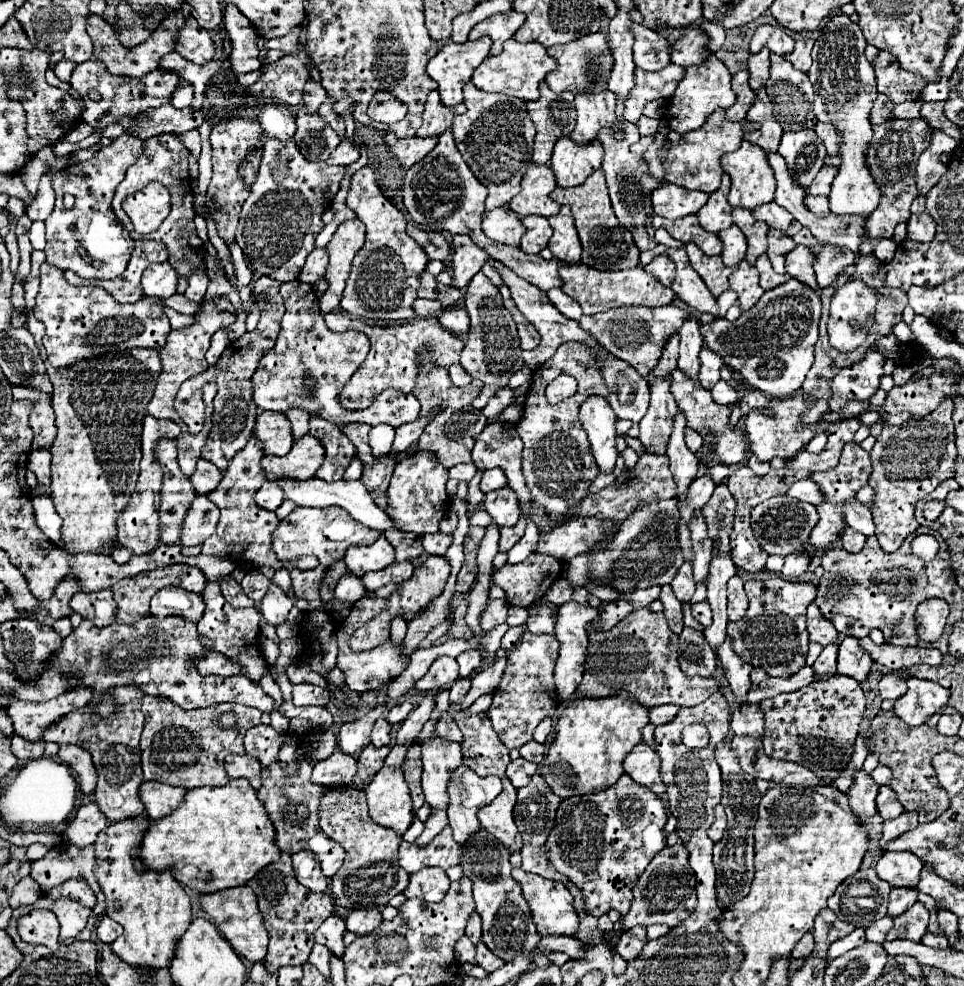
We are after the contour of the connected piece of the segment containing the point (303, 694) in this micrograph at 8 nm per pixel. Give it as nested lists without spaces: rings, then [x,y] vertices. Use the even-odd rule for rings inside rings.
[[[296,685],[294,687],[294,705],[328,705],[330,691],[314,685]]]

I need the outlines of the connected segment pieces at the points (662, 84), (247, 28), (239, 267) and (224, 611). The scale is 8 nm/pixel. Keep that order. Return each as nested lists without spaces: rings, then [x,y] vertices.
[[[668,63],[668,67],[658,73],[636,69],[634,73],[636,85],[632,87],[626,99],[624,119],[630,123],[638,123],[638,119],[642,117],[644,105],[654,99],[668,99],[674,93],[682,75],[684,75],[684,67],[678,67],[674,63]]]
[[[226,5],[224,9],[224,29],[228,31],[230,39],[232,39],[232,53],[228,57],[230,61],[230,73],[226,75],[230,79],[230,87],[232,89],[236,85],[236,75],[248,73],[248,71],[256,71],[260,69],[260,61],[258,61],[258,33],[254,31],[252,23],[234,7],[234,5]]]
[[[230,243],[230,253],[232,253],[232,265],[234,265],[234,279],[232,279],[232,287],[238,291],[246,285],[252,283],[252,269],[242,253],[242,249],[236,243]]]
[[[218,581],[207,583],[204,603],[206,603],[206,611],[204,611],[202,619],[198,621],[198,633],[202,637],[208,637],[206,645],[230,659],[238,659],[244,665],[242,673],[246,677],[250,677],[254,683],[258,683],[264,673],[264,667],[262,667],[264,659],[258,651],[258,639],[256,639],[260,633],[258,609],[252,609],[252,607],[250,609],[234,609],[230,603],[226,603]]]

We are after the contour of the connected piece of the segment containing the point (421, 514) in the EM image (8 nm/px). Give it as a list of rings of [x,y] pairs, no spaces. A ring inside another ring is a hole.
[[[418,451],[406,459],[402,459],[392,475],[388,487],[388,509],[386,513],[392,517],[398,529],[412,531],[418,535],[438,533],[440,519],[448,511],[448,495],[446,495],[448,469],[442,467],[430,451]]]

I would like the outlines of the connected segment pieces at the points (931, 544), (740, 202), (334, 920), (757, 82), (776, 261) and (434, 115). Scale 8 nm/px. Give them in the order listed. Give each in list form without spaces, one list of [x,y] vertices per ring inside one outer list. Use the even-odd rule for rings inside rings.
[[[916,535],[910,549],[912,549],[912,555],[920,557],[922,561],[930,561],[938,553],[938,541],[932,535]]]
[[[742,141],[732,153],[722,155],[722,169],[730,175],[732,187],[728,201],[732,207],[754,209],[774,201],[774,173],[766,153],[750,141]]]
[[[330,915],[330,917],[318,927],[318,931],[314,933],[314,939],[316,939],[316,943],[326,945],[336,957],[342,957],[342,955],[344,955],[344,941],[342,941],[344,931],[346,931],[344,919],[340,919],[340,917],[336,917],[336,915]]]
[[[766,47],[760,53],[754,53],[748,57],[748,73],[750,73],[750,87],[758,91],[768,81],[768,69],[770,69],[770,51]]]
[[[768,231],[768,259],[776,273],[784,273],[784,255],[794,247],[796,243],[788,235],[782,235],[782,231]]]
[[[430,91],[428,101],[426,101],[426,109],[422,115],[422,127],[416,131],[418,137],[430,137],[430,135],[442,135],[446,129],[450,129],[452,125],[452,117],[458,113],[466,113],[466,105],[454,105],[454,107],[446,107],[440,103],[440,95],[438,91]]]

